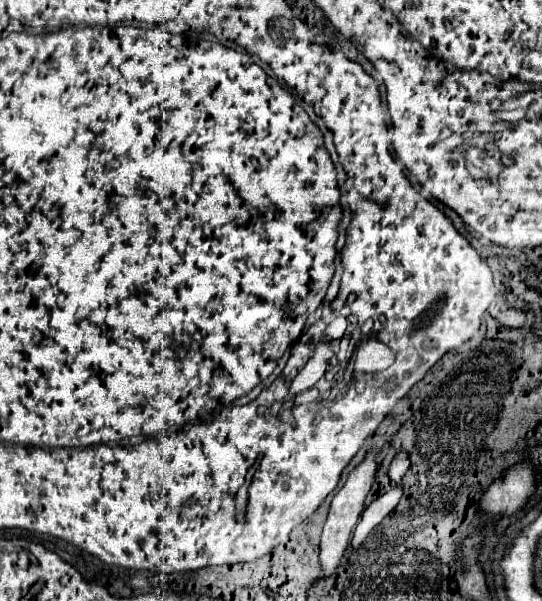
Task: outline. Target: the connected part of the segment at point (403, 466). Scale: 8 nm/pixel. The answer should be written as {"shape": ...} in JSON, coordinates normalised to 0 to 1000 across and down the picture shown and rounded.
{"shape":[[[740,749],[740,752],[729,755],[729,762],[725,762],[714,789],[718,789],[718,795],[721,795],[725,802],[740,802],[744,792],[747,792],[747,785],[755,782],[755,775],[758,775],[758,769],[755,769],[755,752]]]}

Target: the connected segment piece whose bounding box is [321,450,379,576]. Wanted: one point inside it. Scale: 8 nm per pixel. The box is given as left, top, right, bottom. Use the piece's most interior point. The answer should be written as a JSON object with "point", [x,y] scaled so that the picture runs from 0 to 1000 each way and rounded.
{"point":[640,842]}

